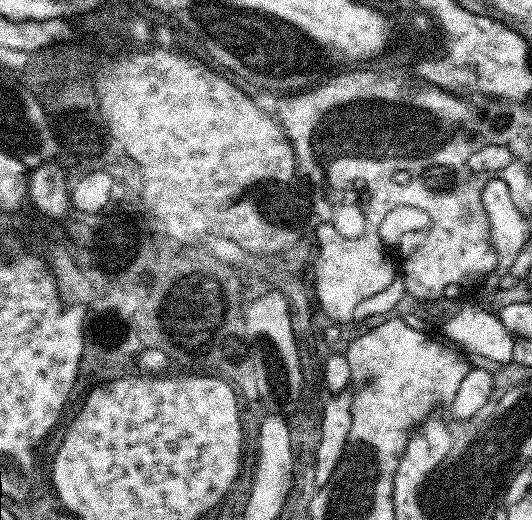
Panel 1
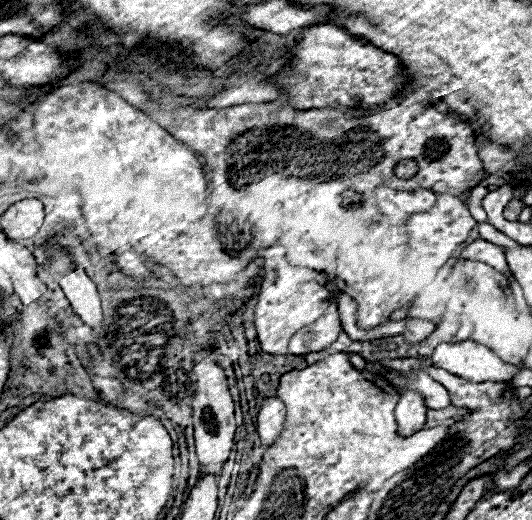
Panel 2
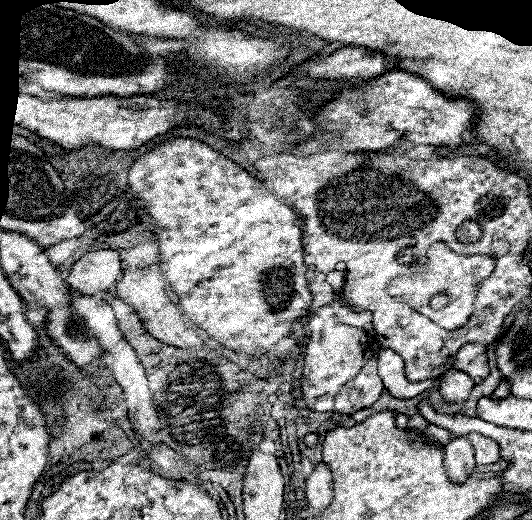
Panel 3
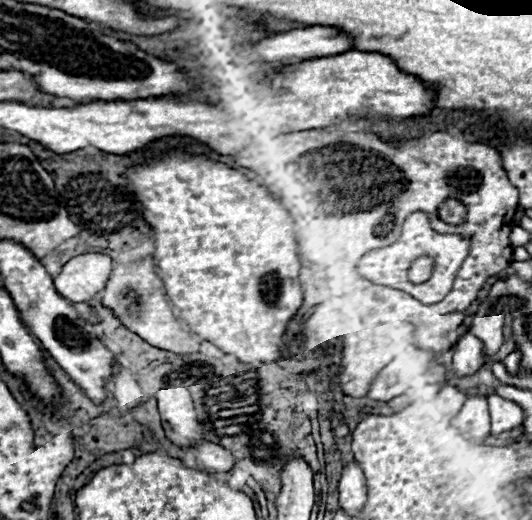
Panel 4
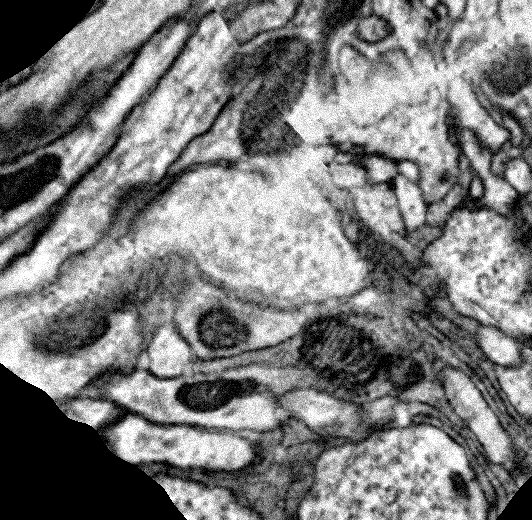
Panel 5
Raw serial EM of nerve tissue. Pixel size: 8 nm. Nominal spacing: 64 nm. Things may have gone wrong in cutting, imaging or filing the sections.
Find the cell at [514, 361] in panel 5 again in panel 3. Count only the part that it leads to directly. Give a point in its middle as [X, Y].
[320, 485]

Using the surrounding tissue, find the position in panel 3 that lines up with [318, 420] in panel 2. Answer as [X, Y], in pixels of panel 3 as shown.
[363, 476]

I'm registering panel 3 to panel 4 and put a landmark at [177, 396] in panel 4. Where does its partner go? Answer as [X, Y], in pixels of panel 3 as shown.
[148, 406]

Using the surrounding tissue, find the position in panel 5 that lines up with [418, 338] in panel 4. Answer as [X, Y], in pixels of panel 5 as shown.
[428, 164]

